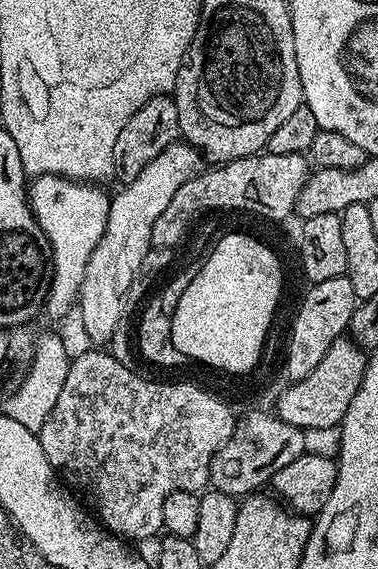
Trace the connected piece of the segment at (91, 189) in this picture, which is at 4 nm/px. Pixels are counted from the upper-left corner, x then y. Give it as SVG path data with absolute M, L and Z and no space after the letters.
M36 176L30 181L31 213L47 237L49 249L49 287L45 312L55 318L62 318L72 311L85 278L89 254L97 250L97 242L101 242L101 234L105 232L111 196L99 188L102 187L98 183L66 180L64 176Z

